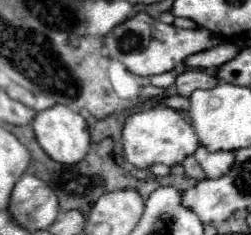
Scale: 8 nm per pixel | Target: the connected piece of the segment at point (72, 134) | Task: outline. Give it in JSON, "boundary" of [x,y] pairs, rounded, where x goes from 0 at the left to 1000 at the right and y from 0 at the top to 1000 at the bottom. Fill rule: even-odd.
{"boundary":[[[219,443],[139,485],[124,545],[163,630],[243,698],[307,698],[347,664],[355,553],[323,485],[275,451]]]}

